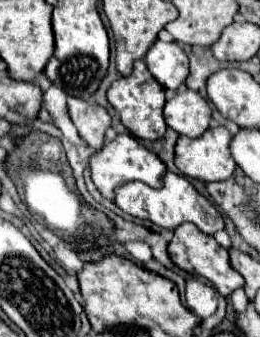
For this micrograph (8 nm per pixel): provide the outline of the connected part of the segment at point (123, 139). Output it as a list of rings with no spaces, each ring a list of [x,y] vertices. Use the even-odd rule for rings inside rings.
[[[117,134],[115,140],[105,142],[101,150],[97,150],[91,158],[89,158],[89,168],[91,168],[91,178],[97,186],[97,190],[113,200],[115,198],[115,188],[119,184],[131,182],[131,180],[141,180],[149,186],[161,186],[161,176],[165,172],[165,164],[159,160],[157,154],[149,152],[145,146],[141,146],[131,134]]]

